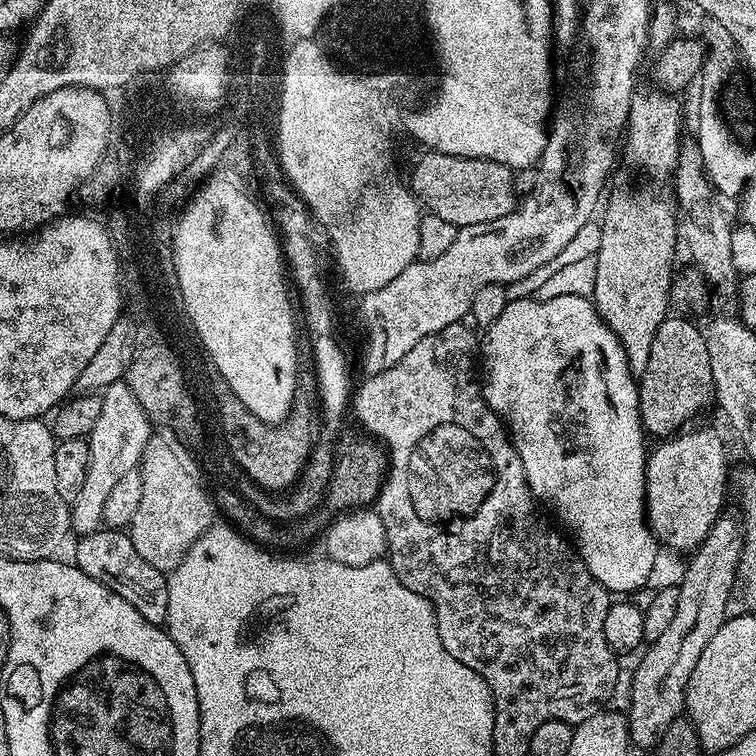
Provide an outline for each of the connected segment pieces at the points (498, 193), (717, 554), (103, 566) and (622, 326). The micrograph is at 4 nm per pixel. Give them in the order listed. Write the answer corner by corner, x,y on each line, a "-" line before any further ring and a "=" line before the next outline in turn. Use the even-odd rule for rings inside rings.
428,150
423,154
425,156
412,168
410,191
431,215
446,218
446,222
453,224
456,229
478,226
478,222
494,222
494,218
506,218
506,214
510,214
518,206
516,184
512,181
514,172
505,164
482,158
442,154
435,150
=
721,514
716,519
703,544
691,553
692,561
678,581
678,610
672,625
662,633
662,638
647,645
648,653
641,658
632,676
632,693
628,696
630,710
626,715
631,743
635,747
655,747
665,726
681,717
690,674
694,674
694,666
698,666
706,642
718,634
729,615
736,567
744,545
744,529
735,515
728,515
=
104,526
100,531
81,536
75,542
77,544
74,563
82,570
82,574
86,574
88,577
94,578
94,582
102,582
102,586
114,590
114,594
118,594
118,598
126,598
126,602
130,602
130,606
134,606
134,610
138,610
138,614
142,614
142,618
146,618
146,622
163,625
167,621
168,576
159,572
154,566
150,566
150,562
146,562
142,558
142,554
138,554
138,550
134,550
134,542
127,531
=
624,180
620,184
620,192
616,192
612,196
612,208
608,208
604,212
604,220
600,224
601,228
601,245
595,256
597,260
598,272
595,279
594,290
591,294
591,301
596,306
596,312
604,319
604,325
616,335
618,342
622,346
622,350
626,354
626,362
628,369
632,371
633,376
639,377
646,370
646,361
650,358
650,346
654,343
654,334
658,334
658,326
662,326
662,322
668,319
670,315
670,293
672,290
672,282
674,279
674,271
672,272
672,255
676,252
676,240
678,244
678,213
674,207
673,201
668,200
660,192
639,192
630,181

